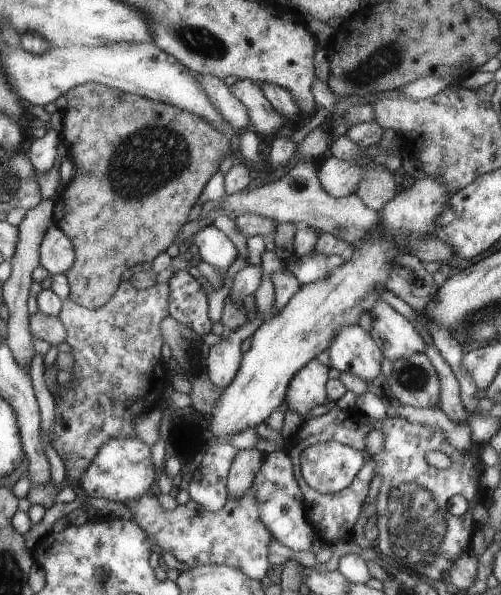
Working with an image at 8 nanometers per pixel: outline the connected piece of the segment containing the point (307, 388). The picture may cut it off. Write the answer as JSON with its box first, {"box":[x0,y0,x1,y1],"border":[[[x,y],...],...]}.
{"box":[284,357,328,415],"border":[[[314,357],[294,374],[289,380],[284,400],[291,411],[306,415],[311,408],[326,402],[328,369]]]}

